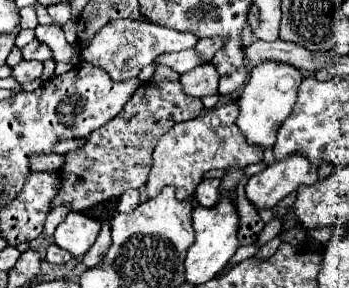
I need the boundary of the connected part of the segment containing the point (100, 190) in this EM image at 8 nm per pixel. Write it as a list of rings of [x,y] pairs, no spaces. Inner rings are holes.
[[[143,82],[135,96],[131,96],[131,100],[125,104],[123,112],[115,116],[115,120],[109,120],[107,124],[103,124],[103,128],[91,132],[87,144],[83,144],[79,152],[67,152],[65,166],[61,168],[63,186],[53,204],[67,206],[73,212],[81,212],[103,200],[117,198],[125,190],[141,188],[147,182],[153,164],[151,154],[159,138],[177,122],[197,118],[201,110],[201,100],[183,94],[179,82]]]

